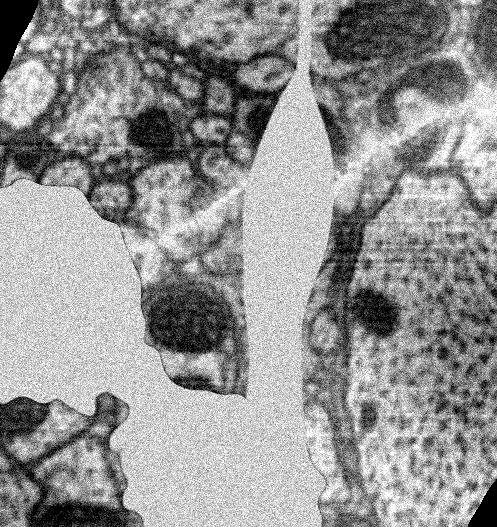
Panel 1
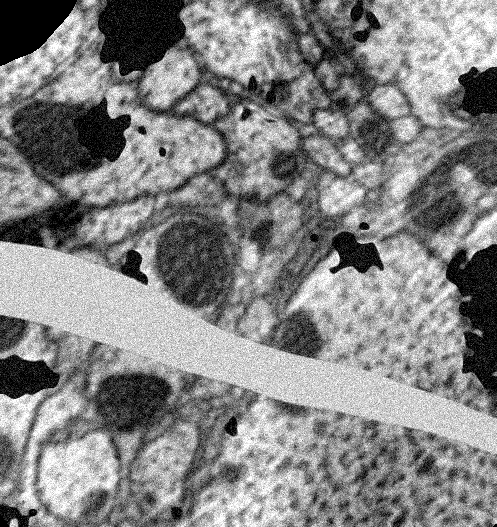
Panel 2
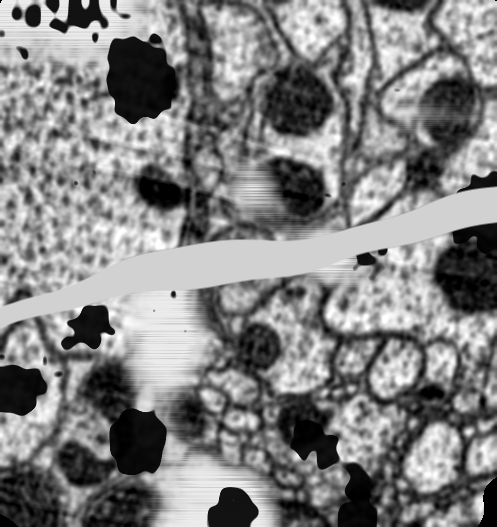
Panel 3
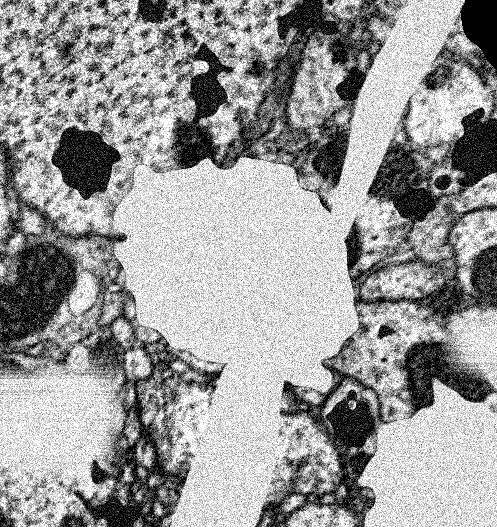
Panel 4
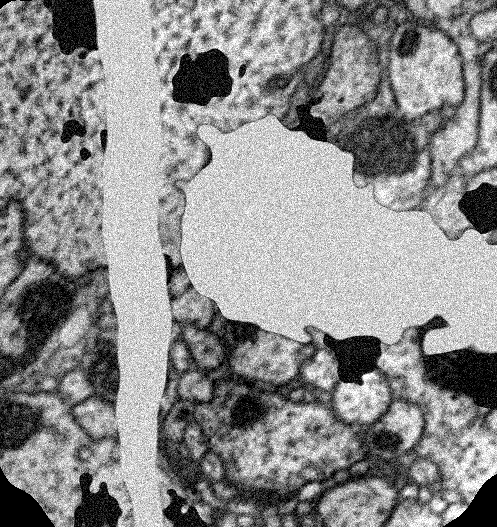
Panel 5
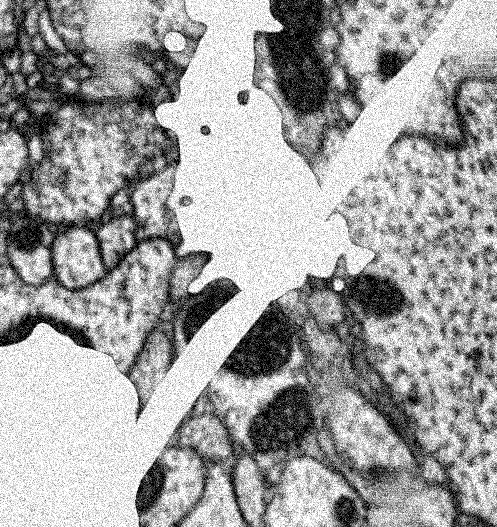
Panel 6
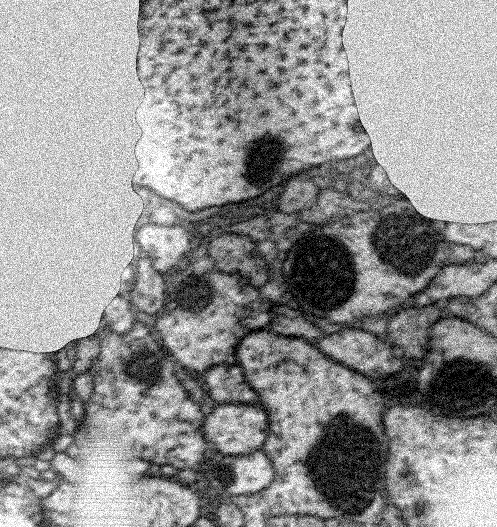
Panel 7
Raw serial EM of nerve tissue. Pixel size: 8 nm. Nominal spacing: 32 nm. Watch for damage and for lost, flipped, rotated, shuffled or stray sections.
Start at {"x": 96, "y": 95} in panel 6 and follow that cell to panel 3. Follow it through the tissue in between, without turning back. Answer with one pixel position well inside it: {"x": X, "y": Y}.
{"x": 289, "y": 479}

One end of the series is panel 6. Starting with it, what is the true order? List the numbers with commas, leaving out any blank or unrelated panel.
6, 4, 2, 5, 7, 1, 3

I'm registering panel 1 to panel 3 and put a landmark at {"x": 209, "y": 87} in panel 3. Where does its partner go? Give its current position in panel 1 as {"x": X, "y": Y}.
{"x": 331, "y": 417}

